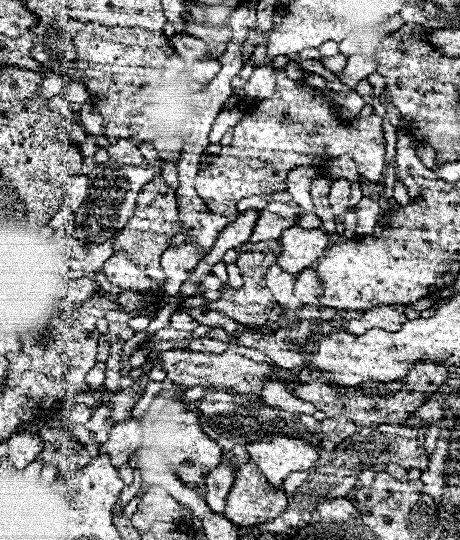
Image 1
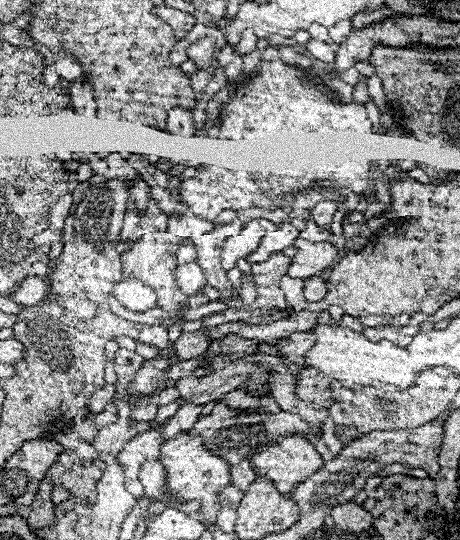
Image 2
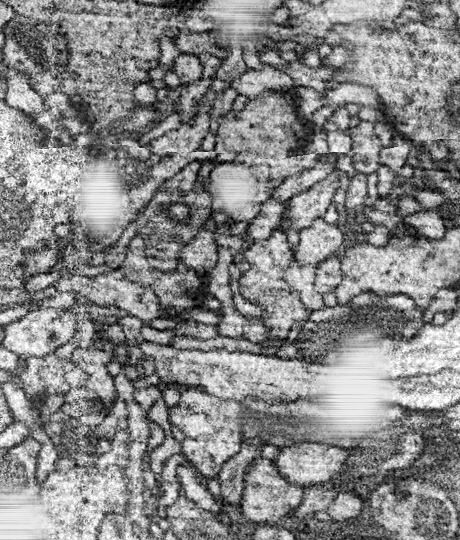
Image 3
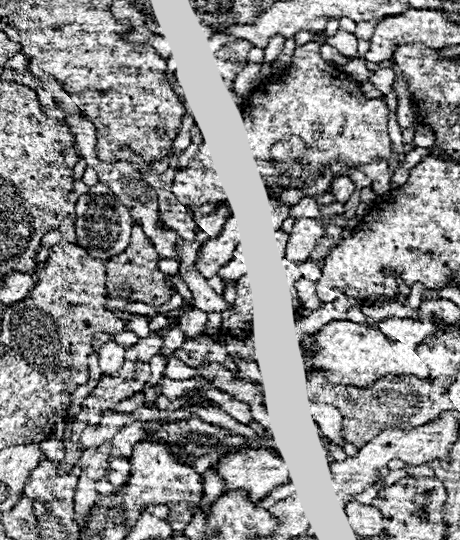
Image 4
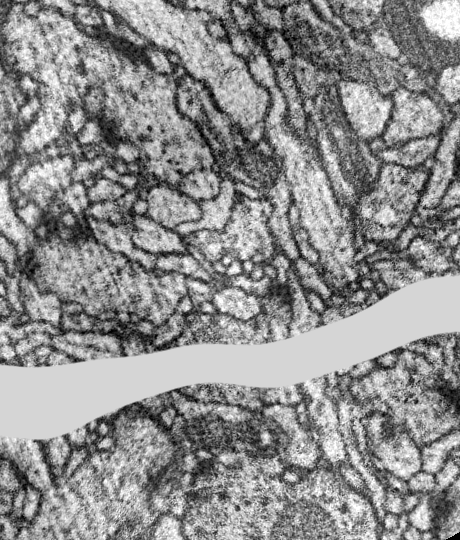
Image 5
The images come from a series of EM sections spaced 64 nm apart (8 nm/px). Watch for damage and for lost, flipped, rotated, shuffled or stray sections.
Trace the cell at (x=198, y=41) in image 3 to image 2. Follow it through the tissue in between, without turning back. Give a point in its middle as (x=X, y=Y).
(x=181, y=23)

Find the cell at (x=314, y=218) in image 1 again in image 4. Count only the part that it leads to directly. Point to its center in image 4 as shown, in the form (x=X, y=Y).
(x=307, y=208)

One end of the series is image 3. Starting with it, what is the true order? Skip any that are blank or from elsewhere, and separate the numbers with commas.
3, 5, 1, 2, 4

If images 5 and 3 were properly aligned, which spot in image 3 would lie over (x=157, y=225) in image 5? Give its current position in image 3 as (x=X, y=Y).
(x=307, y=223)

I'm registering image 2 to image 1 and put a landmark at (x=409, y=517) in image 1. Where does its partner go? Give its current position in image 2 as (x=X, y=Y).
(x=421, y=520)

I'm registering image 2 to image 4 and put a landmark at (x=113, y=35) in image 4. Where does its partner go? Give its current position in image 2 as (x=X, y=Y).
(x=133, y=10)

